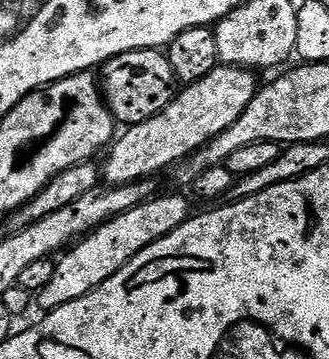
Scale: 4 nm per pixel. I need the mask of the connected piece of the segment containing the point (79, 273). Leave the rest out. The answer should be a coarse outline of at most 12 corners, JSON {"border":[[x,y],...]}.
{"border":[[181,195],[116,215],[56,260],[48,313],[91,293],[191,215]]}

